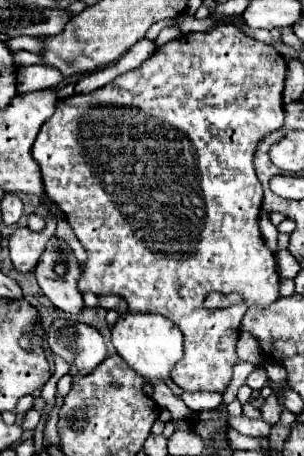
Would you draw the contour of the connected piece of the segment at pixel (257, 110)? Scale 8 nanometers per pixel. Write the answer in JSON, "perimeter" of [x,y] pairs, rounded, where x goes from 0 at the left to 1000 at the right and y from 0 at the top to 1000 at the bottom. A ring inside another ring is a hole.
{"perimeter":[[[727,53],[694,61],[688,70],[622,70],[576,92],[549,92],[549,101],[510,105],[510,114],[444,154],[424,154],[385,167],[372,180],[345,184],[339,193],[293,202],[293,206],[240,206],[214,219],[188,224],[181,250],[135,276],[122,307],[109,316],[109,346],[135,364],[141,404],[155,430],[207,461],[220,487],[234,491],[247,518],[273,535],[286,553],[286,579],[273,583],[260,636],[306,640],[306,645],[385,645],[418,658],[424,680],[438,684],[503,684],[556,697],[609,741],[609,776],[569,803],[563,833],[622,860],[681,855],[681,860],[740,860],[753,846],[766,803],[786,798],[773,754],[786,741],[793,702],[826,667],[852,667],[865,675],[891,671],[918,658],[918,623],[924,610],[911,601],[911,570],[905,557],[872,539],[872,526],[852,509],[852,474],[859,474],[859,439],[865,412],[845,395],[832,368],[832,338],[845,316],[878,289],[918,285],[931,276],[931,180],[938,180],[938,127],[911,118],[911,110],[885,96],[852,88],[813,83],[786,61],[766,53]],[[688,640],[786,640],[806,662],[786,671],[753,675],[674,675],[674,654]]]}

